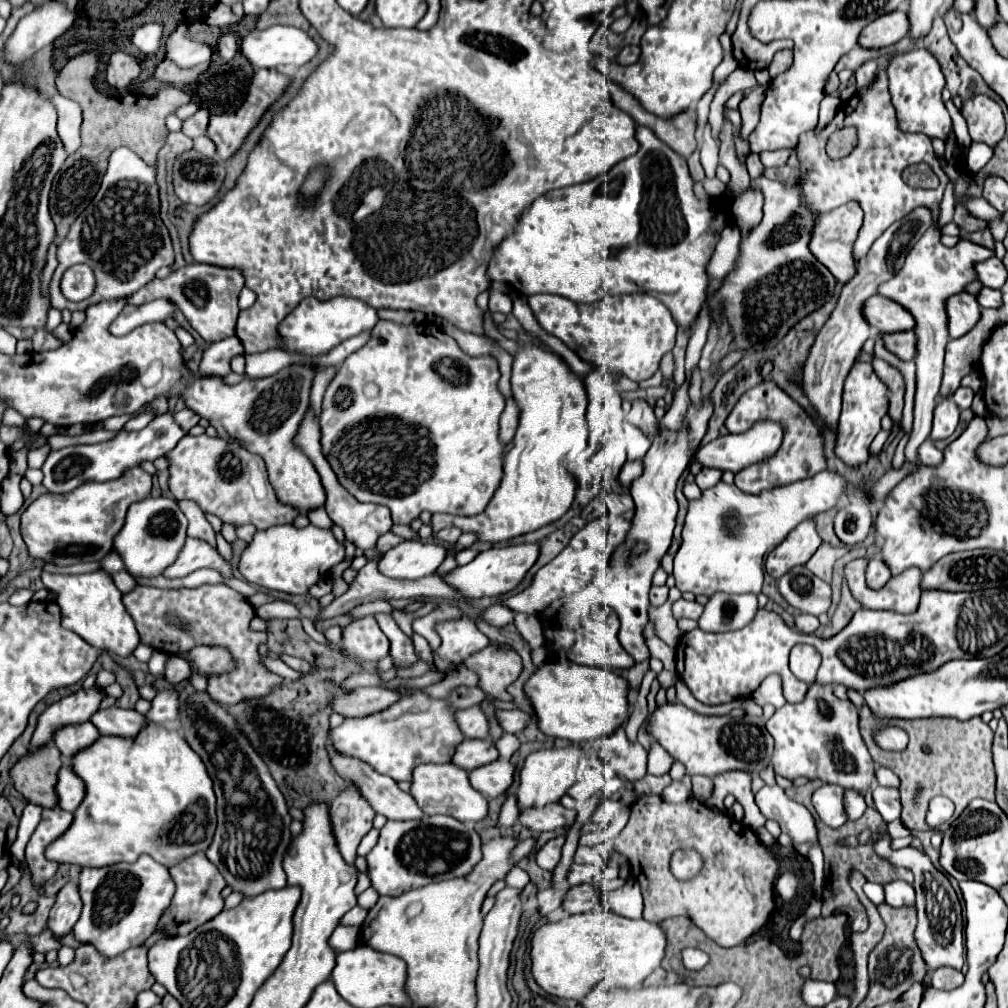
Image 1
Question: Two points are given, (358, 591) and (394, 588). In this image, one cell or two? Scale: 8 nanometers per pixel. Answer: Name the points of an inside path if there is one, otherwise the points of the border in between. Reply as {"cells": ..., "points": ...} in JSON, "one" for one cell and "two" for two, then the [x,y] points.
{"cells":"one","points":[[374,583]]}

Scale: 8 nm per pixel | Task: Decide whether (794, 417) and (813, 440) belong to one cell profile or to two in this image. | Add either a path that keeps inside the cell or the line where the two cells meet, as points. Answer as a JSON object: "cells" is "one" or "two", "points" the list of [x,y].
{"cells":"one","points":[[805,432]]}

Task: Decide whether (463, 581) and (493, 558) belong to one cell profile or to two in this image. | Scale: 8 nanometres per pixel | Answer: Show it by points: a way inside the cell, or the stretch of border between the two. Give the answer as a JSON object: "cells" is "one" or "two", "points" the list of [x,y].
{"cells":"one","points":[[471,575]]}

